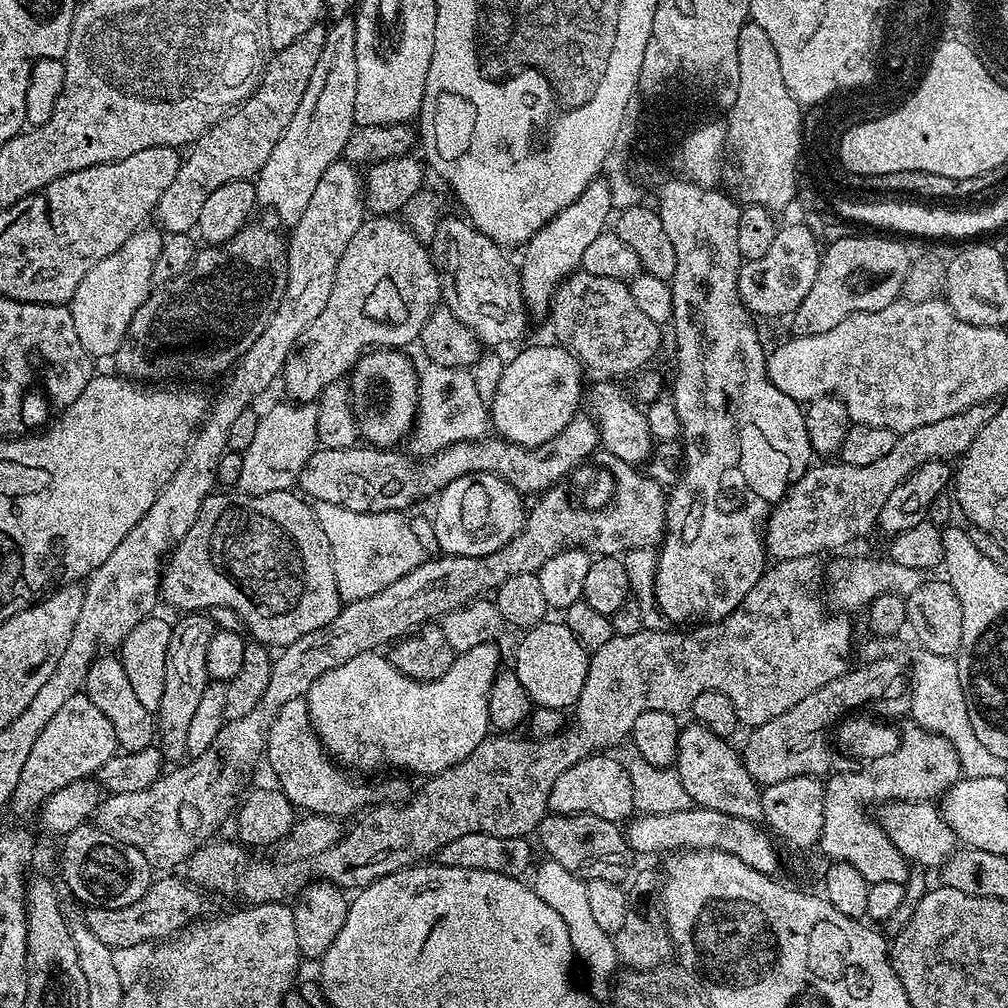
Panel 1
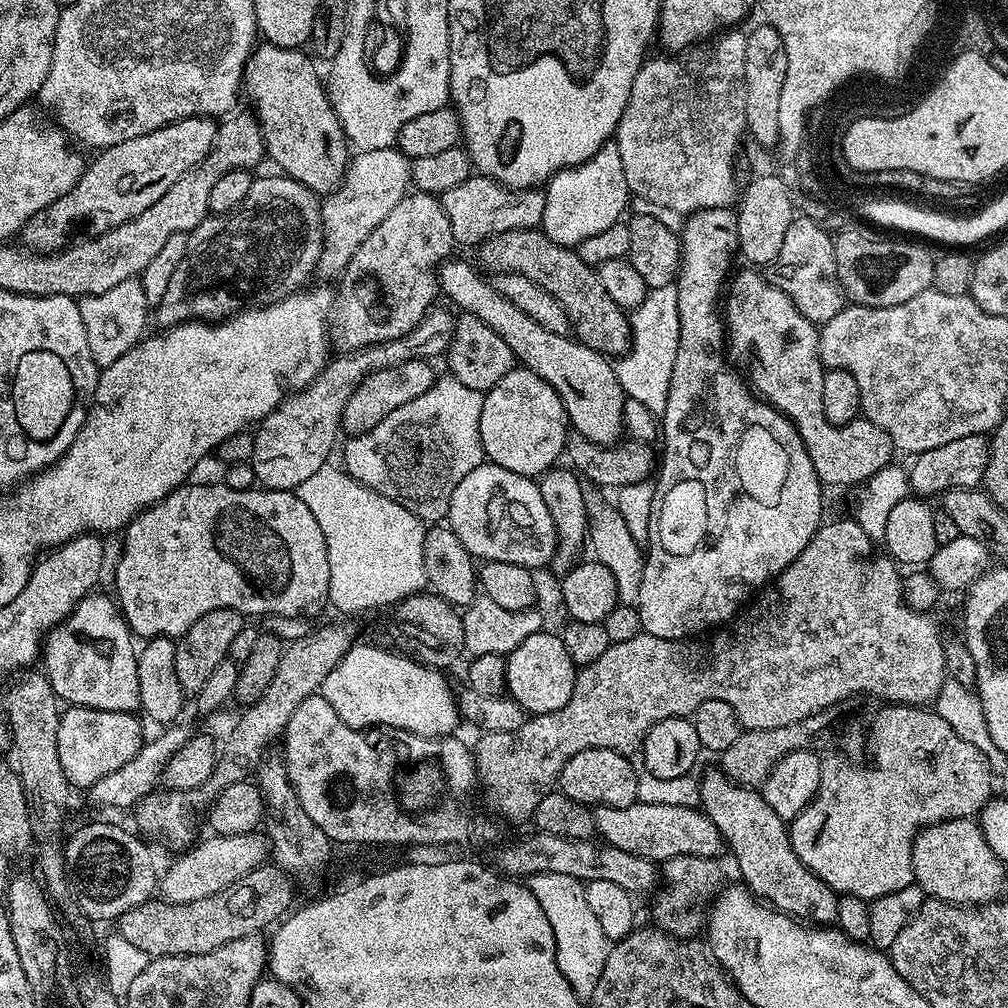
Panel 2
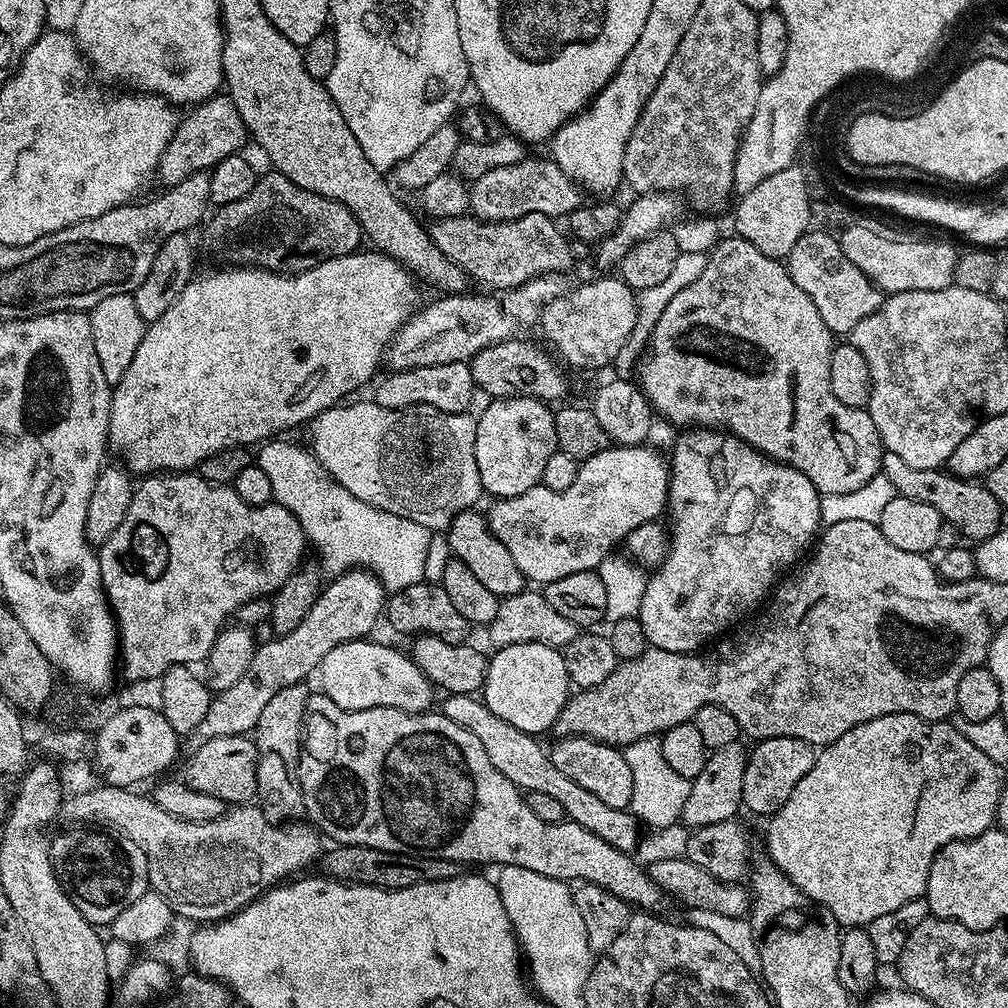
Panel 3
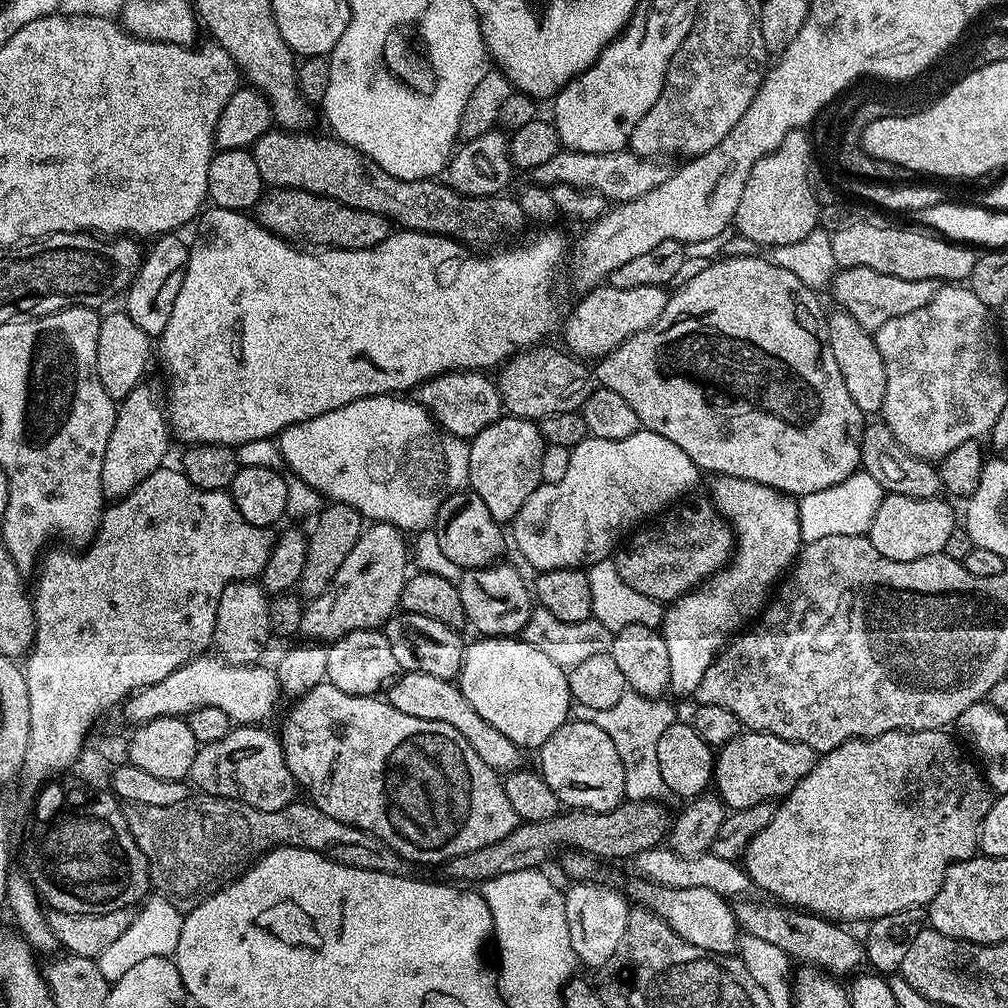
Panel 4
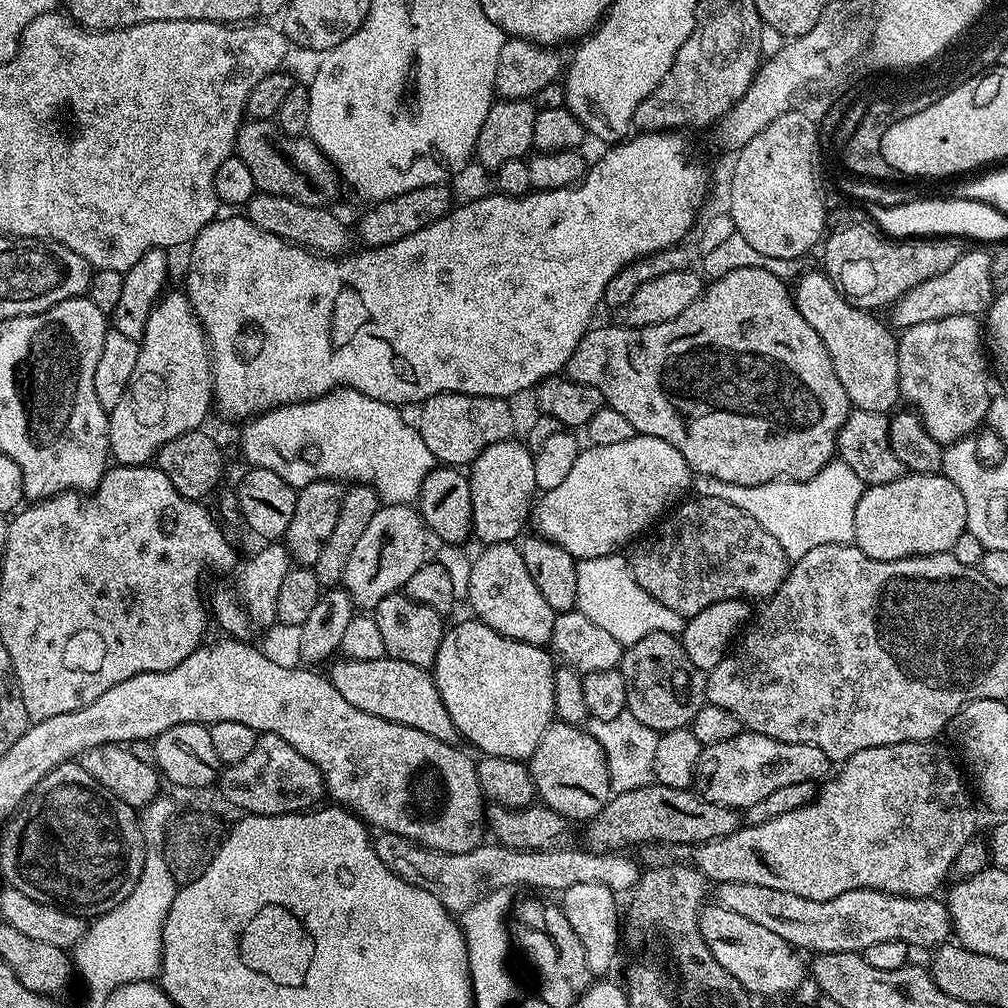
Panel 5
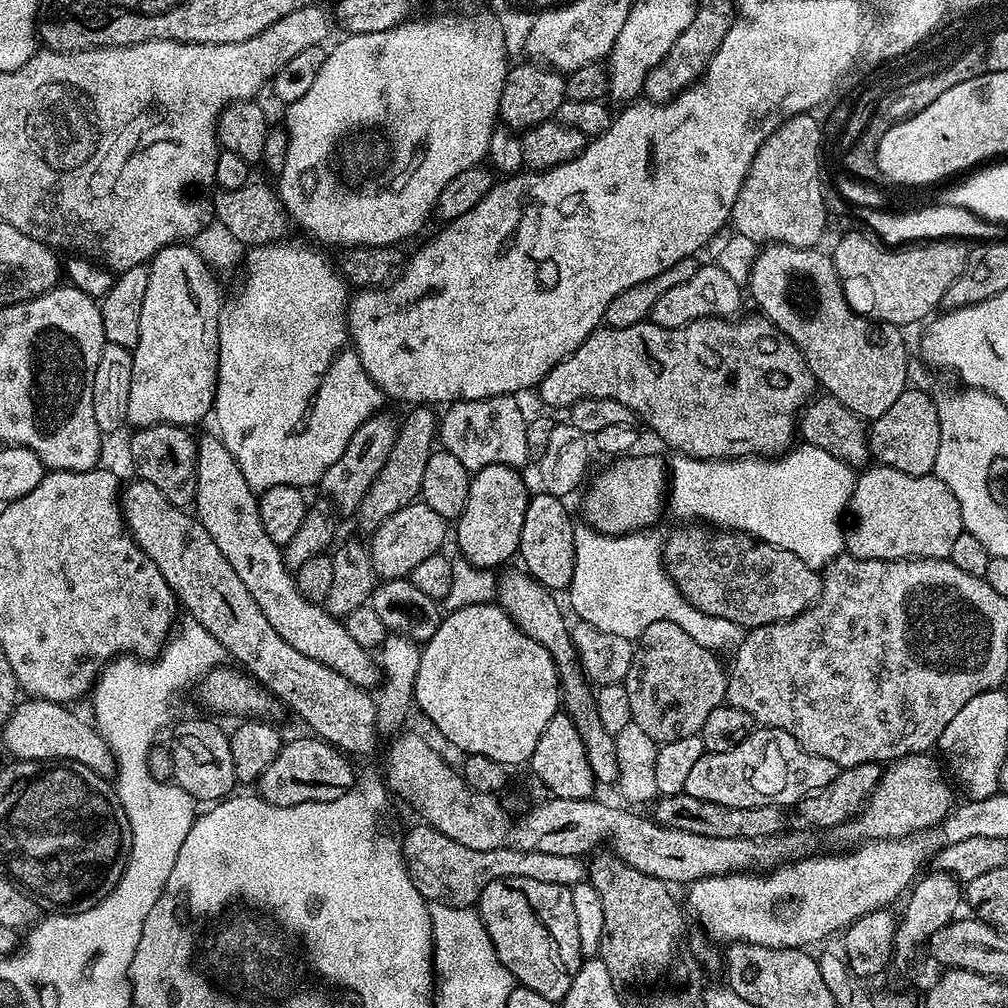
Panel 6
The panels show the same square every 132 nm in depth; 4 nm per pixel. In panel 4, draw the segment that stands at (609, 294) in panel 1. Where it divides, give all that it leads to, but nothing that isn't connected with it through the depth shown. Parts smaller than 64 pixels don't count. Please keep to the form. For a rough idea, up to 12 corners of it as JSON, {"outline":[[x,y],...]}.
{"outline":[[270,130],[265,185],[313,192],[413,232],[496,246],[511,195],[403,180],[331,135]]}

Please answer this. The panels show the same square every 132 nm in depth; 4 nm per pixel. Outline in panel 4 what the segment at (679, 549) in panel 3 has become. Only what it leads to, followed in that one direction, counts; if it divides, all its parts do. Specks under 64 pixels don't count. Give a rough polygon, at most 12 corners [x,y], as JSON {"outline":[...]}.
{"outline":[[717,475],[734,559],[667,605],[670,688],[702,674],[791,569],[797,497]]}

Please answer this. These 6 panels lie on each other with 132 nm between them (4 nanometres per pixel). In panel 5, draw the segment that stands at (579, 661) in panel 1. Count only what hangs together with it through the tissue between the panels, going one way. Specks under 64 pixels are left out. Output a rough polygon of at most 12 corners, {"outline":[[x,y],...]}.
{"outline":[[469,619],[434,665],[457,733],[527,761],[556,716],[553,653]]}

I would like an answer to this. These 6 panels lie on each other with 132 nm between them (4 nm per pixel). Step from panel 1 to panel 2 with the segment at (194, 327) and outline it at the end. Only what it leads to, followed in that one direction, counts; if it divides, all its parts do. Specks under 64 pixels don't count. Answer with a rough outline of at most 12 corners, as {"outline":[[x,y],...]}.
{"outline":[[283,174],[209,214],[154,305],[161,329],[301,291],[321,197]]}

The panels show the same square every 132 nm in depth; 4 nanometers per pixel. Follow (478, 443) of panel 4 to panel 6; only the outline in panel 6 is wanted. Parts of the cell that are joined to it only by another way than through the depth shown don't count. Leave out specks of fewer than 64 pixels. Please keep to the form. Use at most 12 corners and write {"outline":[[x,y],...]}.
{"outline":[[517,469],[471,473],[459,555],[499,569],[519,553],[530,489]]}

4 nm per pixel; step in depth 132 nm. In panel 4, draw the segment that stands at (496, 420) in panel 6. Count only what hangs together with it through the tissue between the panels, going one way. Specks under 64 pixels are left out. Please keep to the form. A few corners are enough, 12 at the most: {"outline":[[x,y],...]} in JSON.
{"outline":[[444,372],[414,399],[451,436],[471,438],[502,415],[491,375]]}

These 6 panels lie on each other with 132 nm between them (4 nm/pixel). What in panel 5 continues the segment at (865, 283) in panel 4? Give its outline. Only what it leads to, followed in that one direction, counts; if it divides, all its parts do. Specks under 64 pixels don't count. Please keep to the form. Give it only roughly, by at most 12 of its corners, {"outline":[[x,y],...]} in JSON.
{"outline":[[965,250],[892,301],[903,330],[987,313],[992,252]]}

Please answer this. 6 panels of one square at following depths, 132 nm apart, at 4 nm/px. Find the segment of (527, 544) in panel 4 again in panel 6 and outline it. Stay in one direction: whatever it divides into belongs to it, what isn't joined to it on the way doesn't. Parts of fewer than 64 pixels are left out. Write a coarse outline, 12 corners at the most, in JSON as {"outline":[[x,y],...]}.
{"outline":[[629,454],[586,500],[587,527],[648,530],[670,476],[656,456]]}

